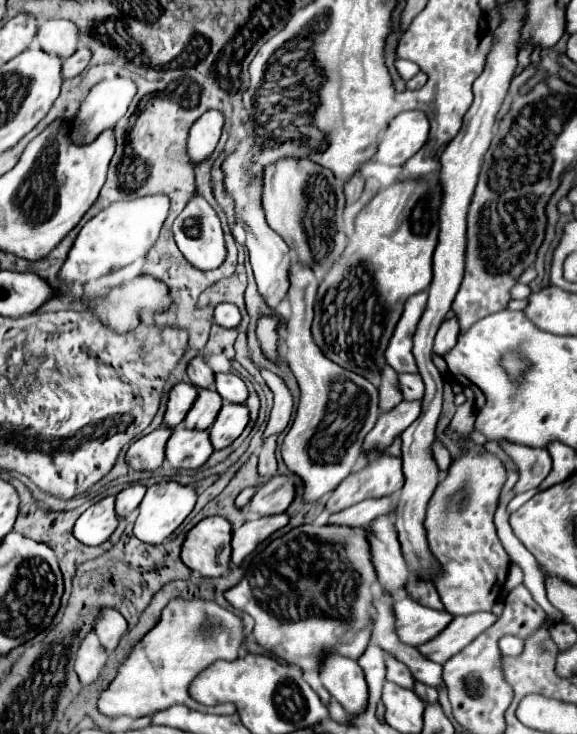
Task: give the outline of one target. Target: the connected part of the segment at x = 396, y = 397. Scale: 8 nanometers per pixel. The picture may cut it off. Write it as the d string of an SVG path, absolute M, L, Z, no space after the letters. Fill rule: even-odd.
M384 365L382 385L380 385L380 411L390 411L402 401L400 391L396 391L396 379L398 373L390 365Z

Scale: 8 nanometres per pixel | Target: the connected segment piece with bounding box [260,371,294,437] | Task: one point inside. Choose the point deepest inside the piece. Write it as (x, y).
(283, 402)

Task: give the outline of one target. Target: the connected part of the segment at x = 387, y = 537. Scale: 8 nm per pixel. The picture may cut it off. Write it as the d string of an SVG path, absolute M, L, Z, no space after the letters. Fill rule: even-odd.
M392 513L380 515L370 523L366 541L380 585L388 587L388 591L392 593L400 591L410 579L410 571L406 569L406 563L402 559Z

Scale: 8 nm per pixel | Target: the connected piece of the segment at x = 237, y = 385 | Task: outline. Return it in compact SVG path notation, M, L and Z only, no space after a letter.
M216 373L216 391L230 403L244 403L248 399L246 383L232 373Z

